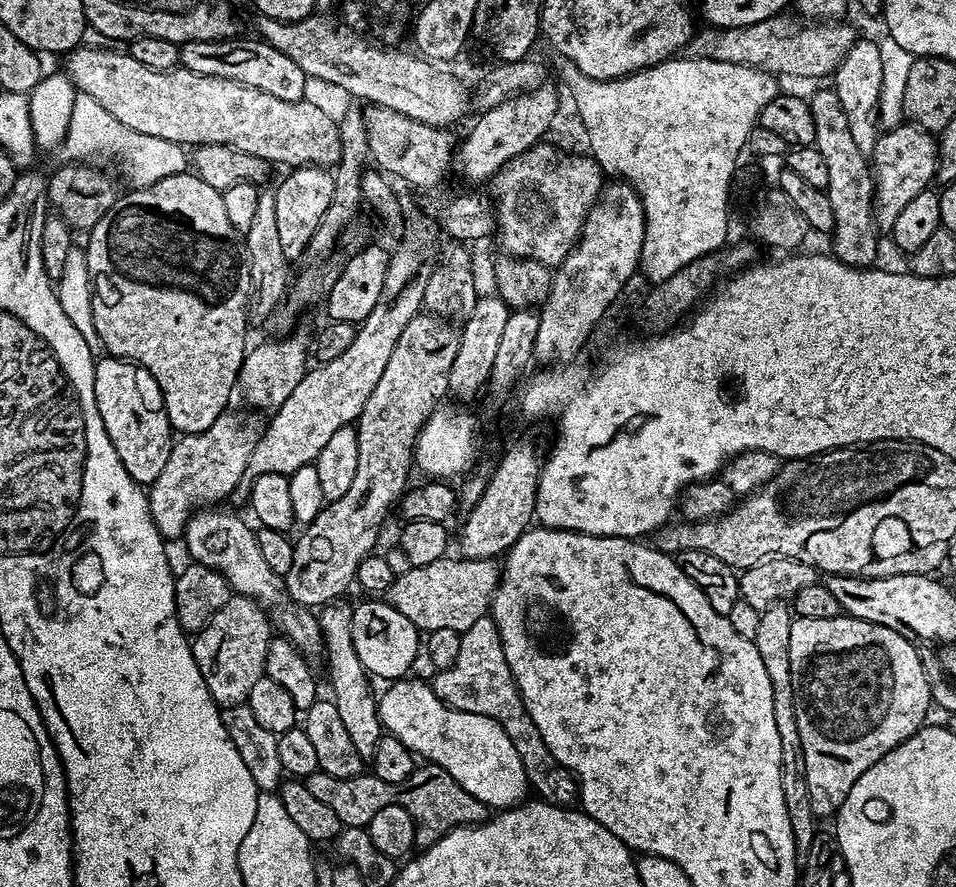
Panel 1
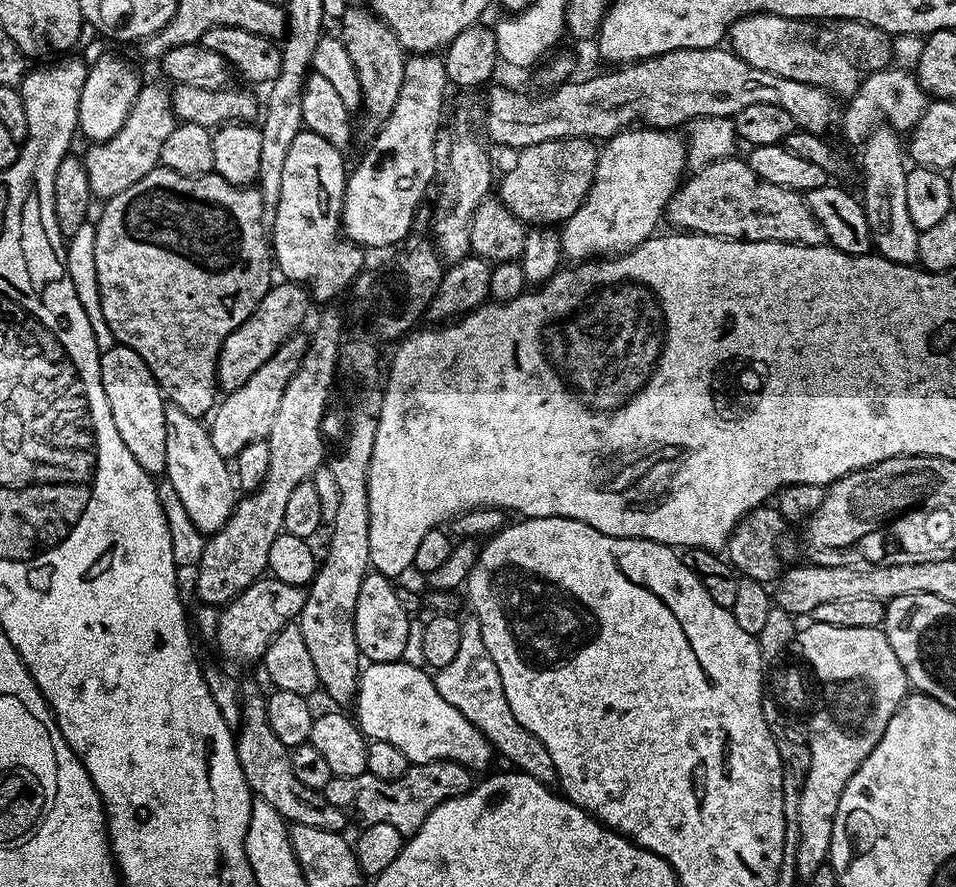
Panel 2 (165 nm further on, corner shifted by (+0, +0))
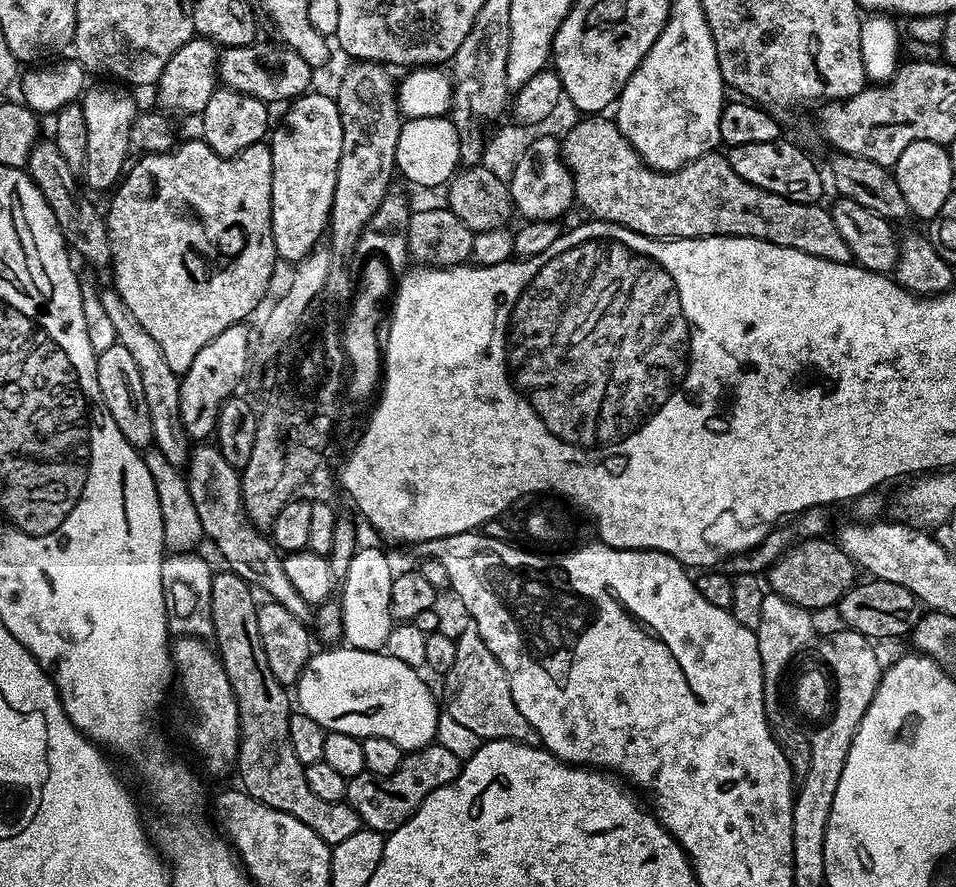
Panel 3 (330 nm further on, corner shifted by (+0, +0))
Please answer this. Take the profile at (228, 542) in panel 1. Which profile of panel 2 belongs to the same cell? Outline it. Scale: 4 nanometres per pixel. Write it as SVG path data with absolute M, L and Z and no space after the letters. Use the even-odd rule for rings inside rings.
M168 404L166 414L166 479L174 486L191 522L205 534L217 532L236 508L238 485L229 461L210 442L208 428L197 417Z

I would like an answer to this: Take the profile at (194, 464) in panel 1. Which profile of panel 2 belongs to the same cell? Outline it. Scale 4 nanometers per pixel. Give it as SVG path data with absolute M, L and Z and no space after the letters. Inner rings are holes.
M303 335L289 336L277 352L266 358L266 362L262 362L262 366L258 366L258 370L254 370L254 374L250 374L250 378L246 378L242 386L238 386L238 390L227 393L217 403L210 416L212 424L210 423L208 433L218 454L225 458L234 458L243 448L250 446L250 442L267 437L270 426L274 426L274 414L278 414L278 402L282 402L282 394L290 378L294 378L300 368L305 347L306 340Z

